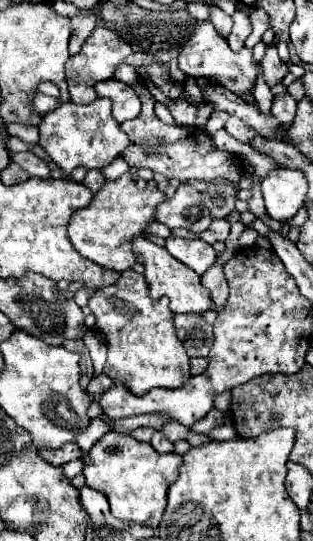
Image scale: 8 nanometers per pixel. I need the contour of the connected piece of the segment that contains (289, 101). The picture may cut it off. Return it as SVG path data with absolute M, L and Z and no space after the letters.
M277 94L277 96L273 96L271 114L277 120L281 120L285 124L291 124L291 120L295 118L295 110L297 110L297 102L289 94Z

